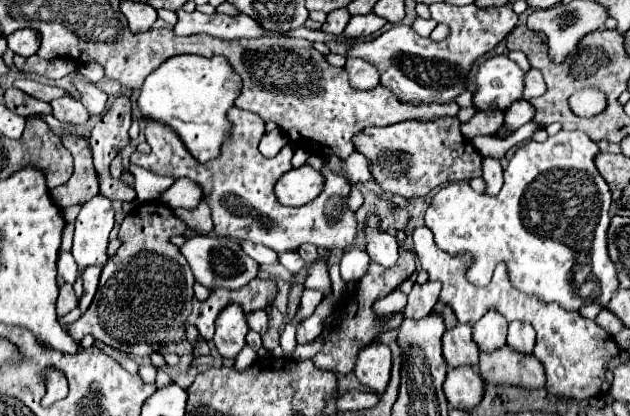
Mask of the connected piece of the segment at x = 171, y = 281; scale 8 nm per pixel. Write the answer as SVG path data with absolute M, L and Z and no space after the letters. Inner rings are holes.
M162 201L138 205L120 225L118 239L122 241L122 245L116 255L106 261L92 305L78 321L66 327L74 341L80 341L90 333L100 343L106 343L134 357L146 357L158 351L162 345L182 341L186 335L186 325L198 327L206 343L212 343L214 319L230 303L242 303L244 313L268 309L272 305L278 293L274 279L254 279L236 291L214 289L206 301L196 301L192 291L196 279L190 271L190 265L188 261L184 261L180 247L170 241L174 235L184 235L186 229L188 225L180 217L176 217L176 213ZM168 255L176 255L170 265Z

